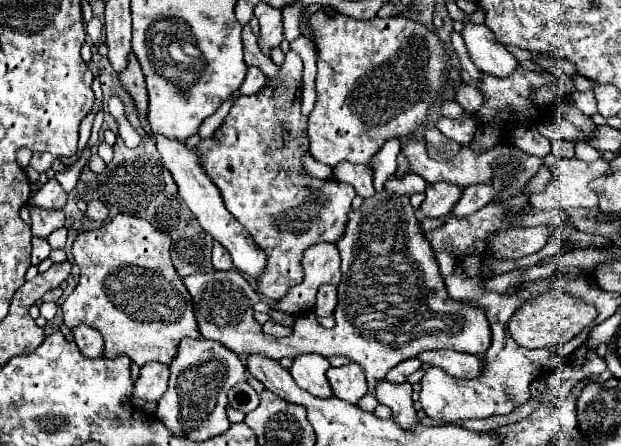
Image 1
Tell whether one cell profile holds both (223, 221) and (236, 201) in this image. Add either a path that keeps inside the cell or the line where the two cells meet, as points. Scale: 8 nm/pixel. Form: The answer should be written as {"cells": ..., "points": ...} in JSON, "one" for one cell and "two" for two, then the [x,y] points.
{"cells":"two","points":[[202,165],[212,183],[220,190],[228,211],[252,235],[258,247],[263,249],[267,255],[267,269],[255,284]]}

